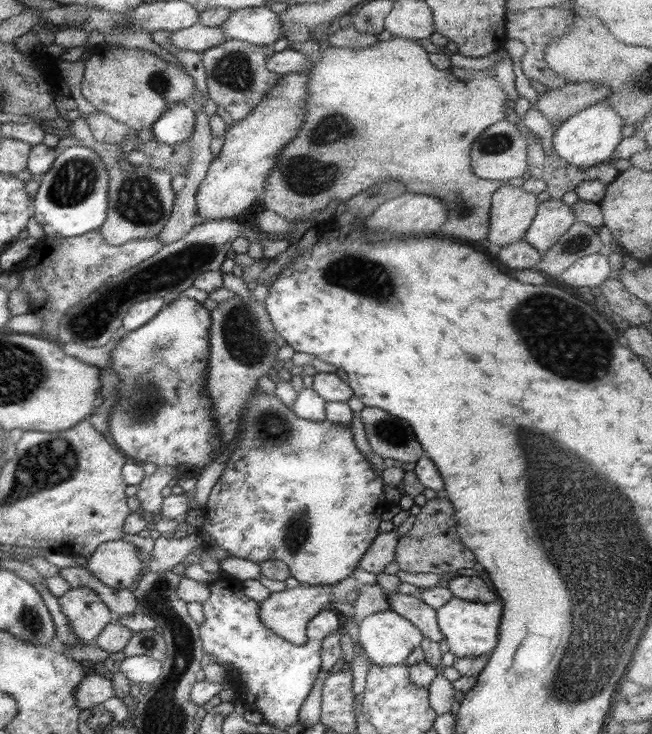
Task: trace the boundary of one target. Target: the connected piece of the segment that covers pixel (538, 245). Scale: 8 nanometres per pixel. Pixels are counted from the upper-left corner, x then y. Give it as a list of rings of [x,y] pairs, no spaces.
[[[545,198],[537,205],[531,225],[522,238],[539,252],[545,252],[575,222],[573,209],[561,200]]]

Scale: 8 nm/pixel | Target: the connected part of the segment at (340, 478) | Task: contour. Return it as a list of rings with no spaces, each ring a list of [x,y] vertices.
[[[258,388],[256,389],[257,391],[247,398],[245,407],[243,407],[243,415],[241,415],[241,423],[239,423],[238,430],[241,435],[239,436],[239,441],[237,441],[237,447],[227,459],[223,473],[221,473],[217,483],[211,488],[208,500],[201,509],[203,524],[195,531],[207,533],[207,536],[211,538],[212,546],[225,550],[229,557],[241,558],[258,565],[261,562],[272,559],[283,562],[287,566],[290,576],[295,578],[301,585],[337,584],[344,578],[352,576],[353,571],[357,569],[363,554],[365,554],[371,542],[379,534],[378,525],[381,523],[382,512],[386,512],[392,505],[383,497],[382,475],[374,471],[373,465],[355,447],[349,424],[343,425],[330,422],[327,419],[323,419],[323,421],[308,421],[299,418],[293,413],[292,409],[283,405],[275,395],[267,395]]]

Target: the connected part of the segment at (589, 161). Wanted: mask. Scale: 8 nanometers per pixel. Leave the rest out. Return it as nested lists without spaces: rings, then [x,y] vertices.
[[[603,101],[585,107],[573,114],[567,120],[554,129],[553,132],[553,153],[563,159],[569,165],[577,168],[595,167],[599,163],[607,162],[613,159],[614,152],[621,139],[621,127],[623,121],[619,115]]]

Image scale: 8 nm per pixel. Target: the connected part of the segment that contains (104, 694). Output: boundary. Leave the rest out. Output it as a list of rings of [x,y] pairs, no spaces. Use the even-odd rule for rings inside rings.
[[[85,675],[75,686],[73,699],[80,709],[92,708],[113,697],[113,685],[107,676]]]

